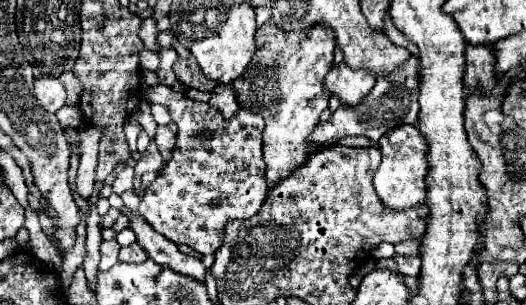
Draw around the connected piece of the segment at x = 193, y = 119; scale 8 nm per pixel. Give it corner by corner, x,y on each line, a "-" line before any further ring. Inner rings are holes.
143,86
147,102
165,104
171,110
171,120
179,126
177,146
171,162
145,190
139,204
139,214
175,244
187,244
201,254
215,254
223,244
225,224
229,220
245,220
257,214
263,206
265,160
263,160
263,128
265,122
259,114
239,108
229,120
209,104
185,98
167,86
-
195,132
215,132
211,138
201,140

